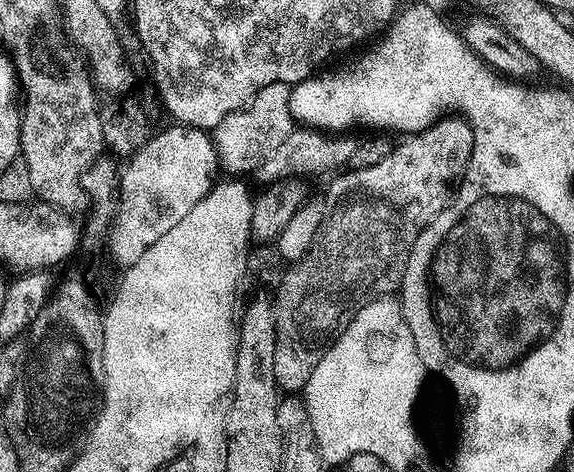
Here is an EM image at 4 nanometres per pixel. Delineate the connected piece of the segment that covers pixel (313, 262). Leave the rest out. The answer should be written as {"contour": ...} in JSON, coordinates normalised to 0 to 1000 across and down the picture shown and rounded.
{"contour":[[[796,244],[777,246],[774,252],[763,256],[760,265],[751,265],[746,273],[735,273],[733,280],[721,282],[700,299],[706,301],[700,307],[688,309],[672,333],[664,333],[659,341],[650,341],[645,350],[632,352],[631,358],[610,356],[606,362],[589,364],[578,377],[582,383],[573,392],[573,411],[564,411],[563,417],[568,453],[561,466],[551,508],[545,513],[544,528],[509,566],[497,570],[497,589],[493,591],[493,602],[490,602],[493,627],[483,629],[486,729],[479,737],[479,803],[483,805],[484,826],[495,828],[498,835],[510,837],[519,828],[530,826],[535,803],[542,803],[542,786],[549,786],[556,761],[566,750],[575,729],[585,722],[594,699],[603,697],[611,684],[611,676],[629,657],[634,640],[653,638],[659,629],[674,629],[690,623],[697,614],[699,583],[706,576],[706,568],[713,555],[713,542],[720,530],[723,506],[733,496],[744,464],[761,460],[765,447],[775,441],[779,432],[775,392],[786,390],[784,394],[787,394],[808,369],[810,356],[815,354],[817,339],[824,326],[824,271],[814,254]]]}

